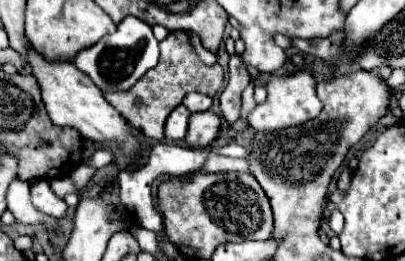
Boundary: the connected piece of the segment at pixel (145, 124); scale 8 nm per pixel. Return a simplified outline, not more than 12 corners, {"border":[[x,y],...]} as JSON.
{"border":[[171,31],[159,63],[127,93],[105,99],[151,139],[187,93],[213,97],[207,67],[185,31]]}

